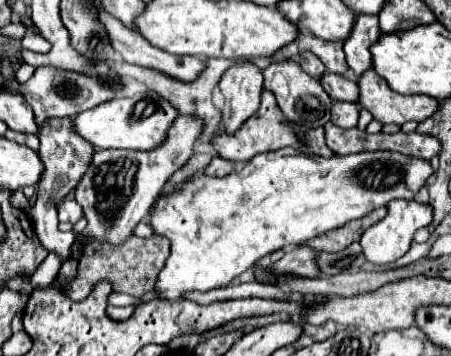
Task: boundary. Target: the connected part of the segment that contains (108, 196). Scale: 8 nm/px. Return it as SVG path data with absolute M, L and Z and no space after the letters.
M176 117L166 133L166 139L150 151L96 151L92 155L88 171L74 189L74 199L82 205L88 219L84 235L106 239L112 245L120 245L124 237L132 235L132 227L148 215L148 207L152 207L164 183L192 157L192 145L198 139L200 131L202 123L198 119Z

